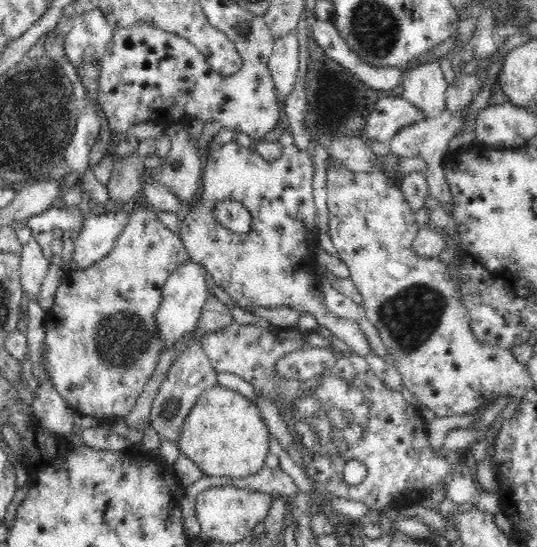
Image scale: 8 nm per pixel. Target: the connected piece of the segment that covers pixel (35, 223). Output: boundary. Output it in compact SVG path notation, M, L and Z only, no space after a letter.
M65 206L47 209L38 215L29 217L25 224L33 233L40 231L53 231L60 227L65 231L78 231L83 227L84 217L78 206Z

